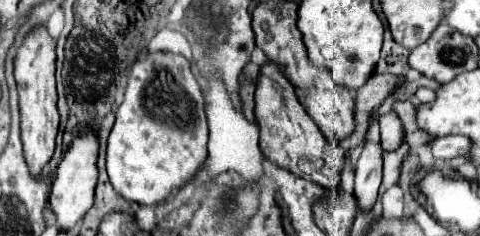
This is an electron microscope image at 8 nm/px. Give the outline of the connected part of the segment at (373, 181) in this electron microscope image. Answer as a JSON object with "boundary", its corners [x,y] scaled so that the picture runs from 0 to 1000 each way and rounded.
{"boundary":[[[781,479],[769,555],[765,597],[756,623],[756,648],[748,682],[740,691],[740,809],[735,835],[744,852],[748,894],[769,903],[785,852],[785,809],[794,784],[794,606],[790,606],[790,530],[785,530],[790,479]]]}

